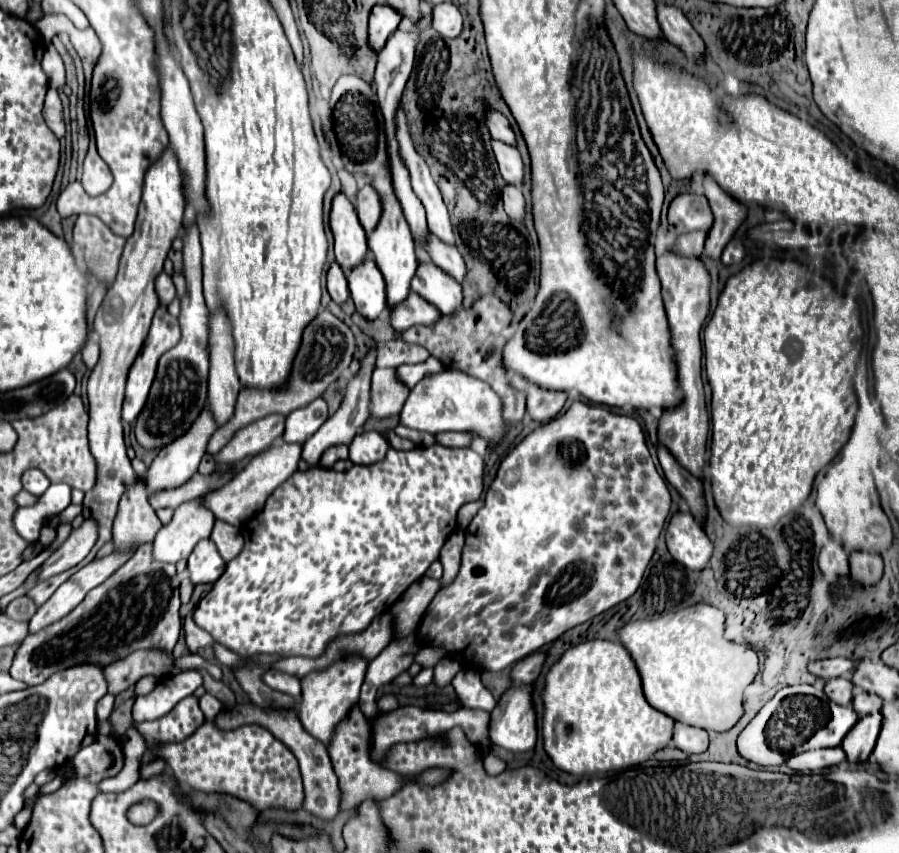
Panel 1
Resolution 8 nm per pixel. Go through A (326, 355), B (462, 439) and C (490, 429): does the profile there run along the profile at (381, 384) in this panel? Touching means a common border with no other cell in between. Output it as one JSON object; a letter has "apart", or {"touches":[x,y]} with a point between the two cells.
{"A":"apart","B":"apart","C":{"touches":[404,402]}}

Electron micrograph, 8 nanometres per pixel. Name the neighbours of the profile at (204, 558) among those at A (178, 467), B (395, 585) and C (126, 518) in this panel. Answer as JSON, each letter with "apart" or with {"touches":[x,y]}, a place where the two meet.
{"A":"apart","B":{"touches":[221,573]},"C":"apart"}

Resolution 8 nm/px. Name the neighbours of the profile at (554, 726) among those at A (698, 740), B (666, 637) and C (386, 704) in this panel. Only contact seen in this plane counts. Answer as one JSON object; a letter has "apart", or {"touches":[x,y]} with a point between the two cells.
{"A":{"touches":[672,732]},"B":{"touches":[641,683]},"C":"apart"}

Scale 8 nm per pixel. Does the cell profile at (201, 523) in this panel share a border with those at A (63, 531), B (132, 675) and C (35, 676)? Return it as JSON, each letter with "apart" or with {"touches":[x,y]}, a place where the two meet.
{"A":"apart","B":"apart","C":{"touches":[156,560]}}

